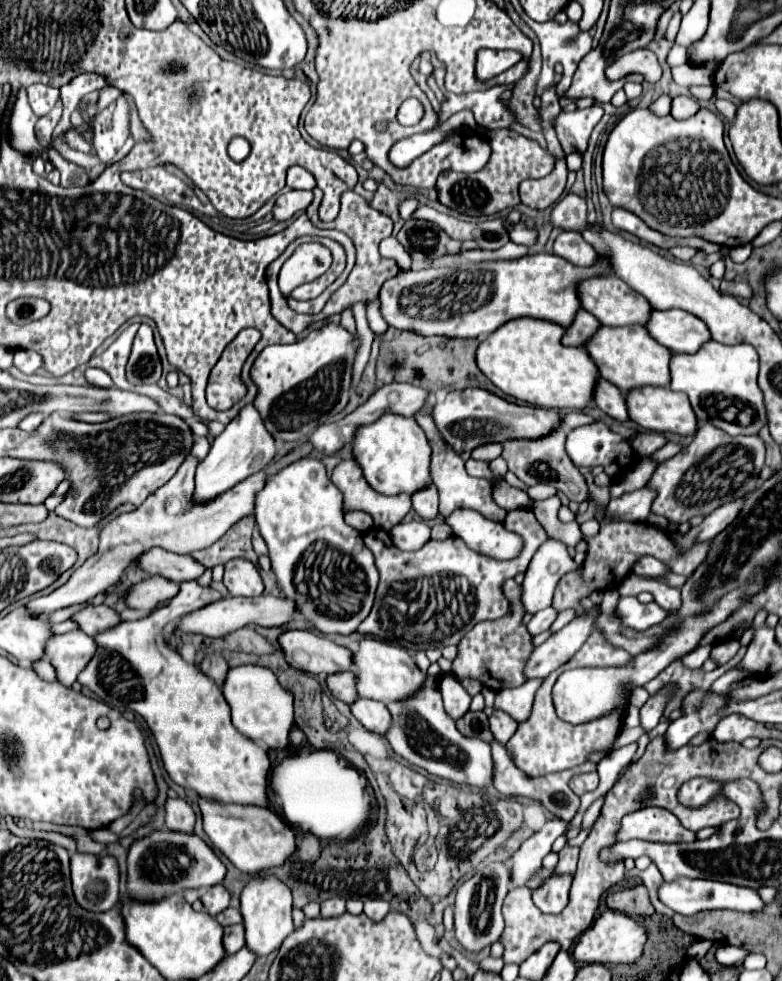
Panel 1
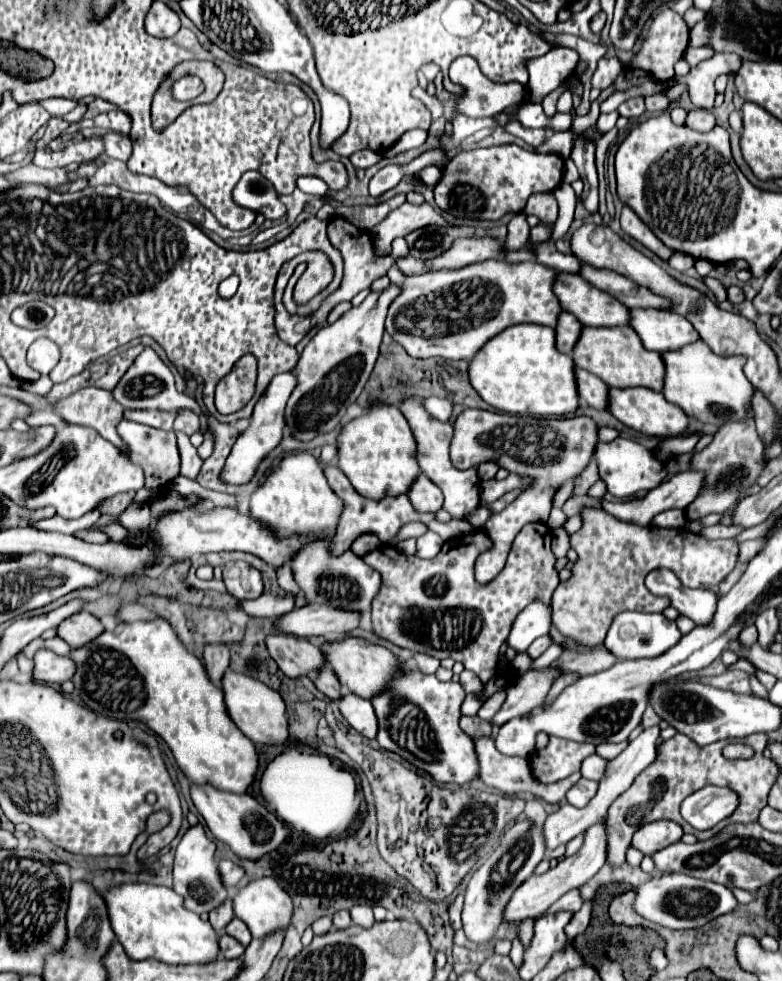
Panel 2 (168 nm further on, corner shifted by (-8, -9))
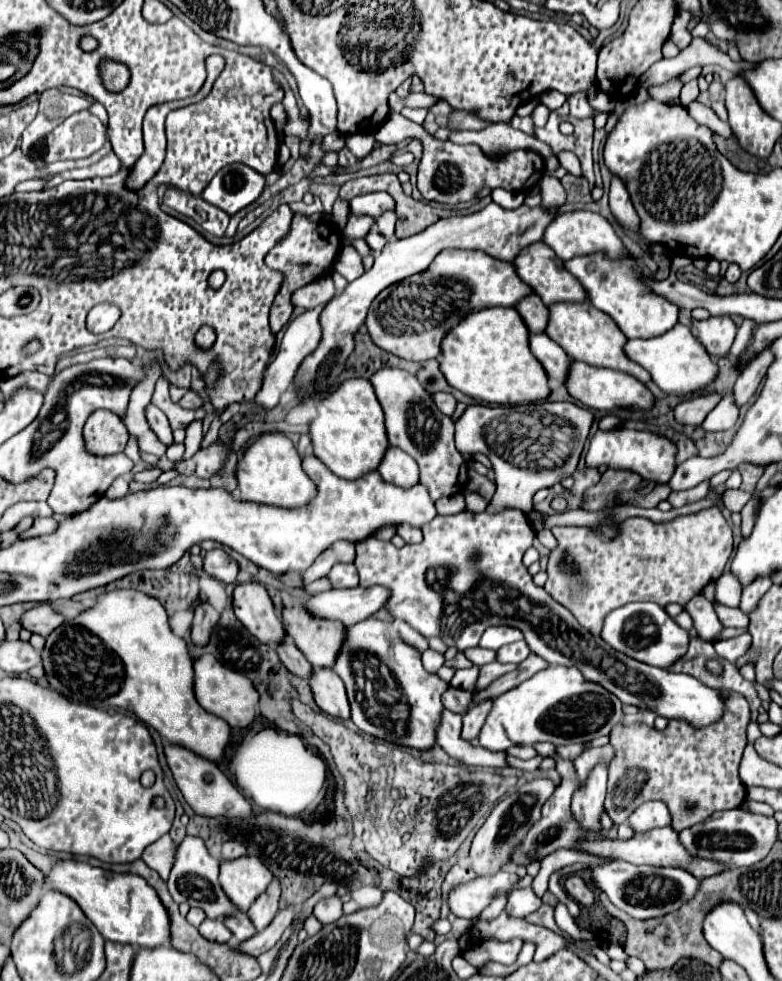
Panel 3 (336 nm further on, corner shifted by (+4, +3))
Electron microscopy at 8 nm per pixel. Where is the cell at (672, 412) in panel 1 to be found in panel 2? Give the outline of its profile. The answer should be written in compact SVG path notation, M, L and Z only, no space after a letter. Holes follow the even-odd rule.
M636 387L636 389L610 389L610 413L622 421L624 425L646 433L654 437L678 437L688 431L688 415L680 411L680 407L668 403L662 393L656 393L652 389Z

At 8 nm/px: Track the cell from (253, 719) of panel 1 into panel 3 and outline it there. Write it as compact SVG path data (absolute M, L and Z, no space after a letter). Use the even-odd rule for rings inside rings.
M204 653L194 659L194 695L206 711L222 717L230 727L244 729L256 717L258 693L252 685L252 681L248 677L244 677L242 673L236 673L234 669L230 669L230 666L219 661L210 653Z

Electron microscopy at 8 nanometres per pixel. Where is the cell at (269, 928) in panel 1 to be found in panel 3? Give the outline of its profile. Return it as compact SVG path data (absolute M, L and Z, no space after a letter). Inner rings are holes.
M244 855L242 859L220 861L220 885L224 893L236 903L244 913L252 901L266 891L272 881L272 873L260 859Z

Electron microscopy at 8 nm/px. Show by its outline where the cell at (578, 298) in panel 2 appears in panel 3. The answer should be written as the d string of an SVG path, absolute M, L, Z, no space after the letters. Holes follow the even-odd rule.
M538 241L538 243L532 243L530 247L524 247L514 259L512 259L512 265L514 269L518 271L518 277L532 287L532 291L536 295L540 295L540 299L544 301L544 305L552 305L552 303L560 303L560 301L568 301L568 303L580 303L580 301L586 301L586 293L582 289L582 285L578 283L576 277L572 277L562 261L556 257L556 253L544 243L544 241Z

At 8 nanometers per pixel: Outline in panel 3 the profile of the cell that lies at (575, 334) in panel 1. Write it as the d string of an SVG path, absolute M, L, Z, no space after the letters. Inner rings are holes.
M530 293L528 297L520 299L514 309L520 313L524 323L528 325L530 333L542 333L548 323L548 307L542 303L542 299L536 293Z

